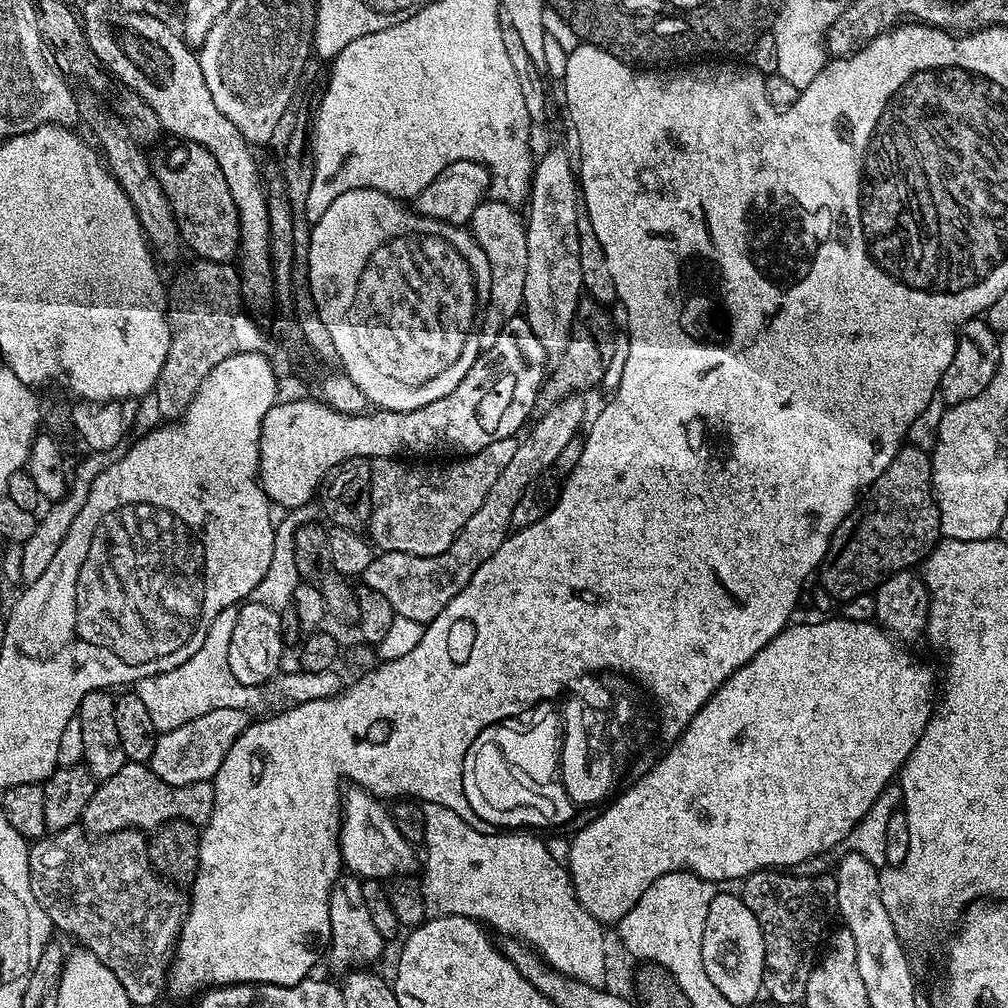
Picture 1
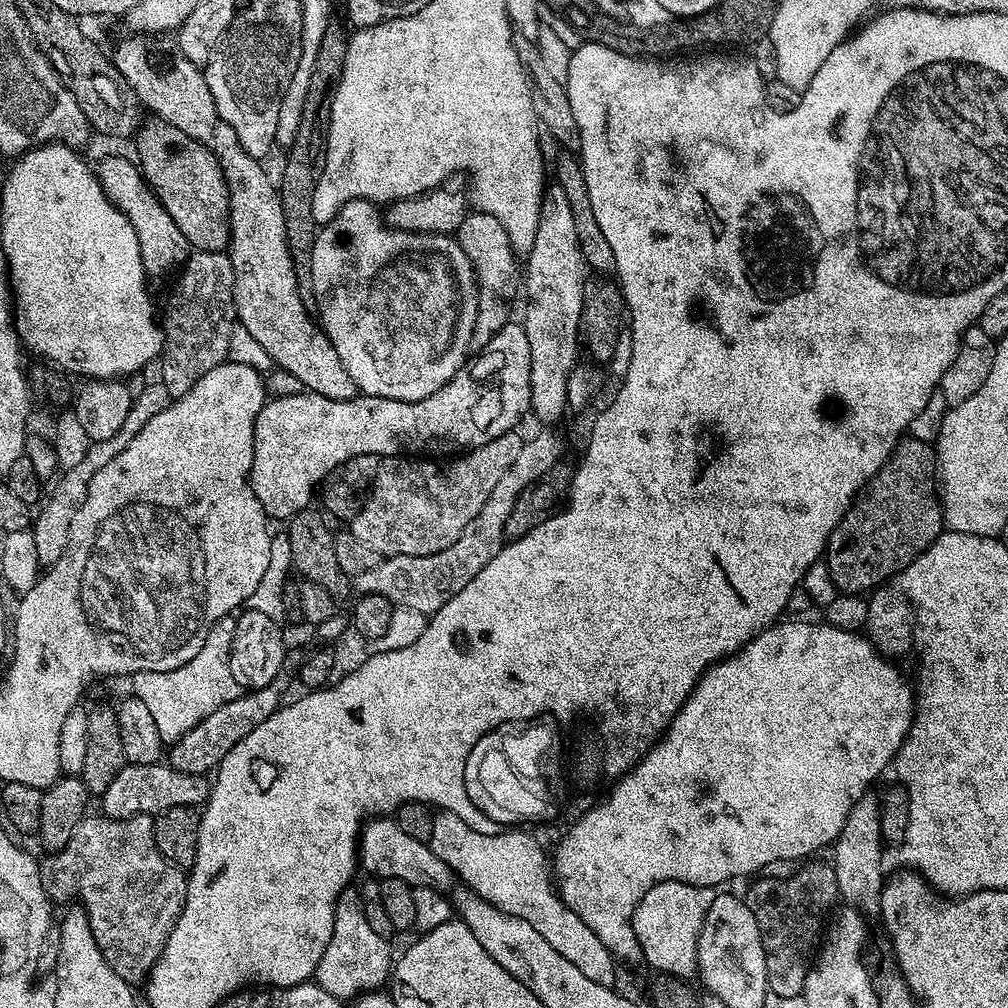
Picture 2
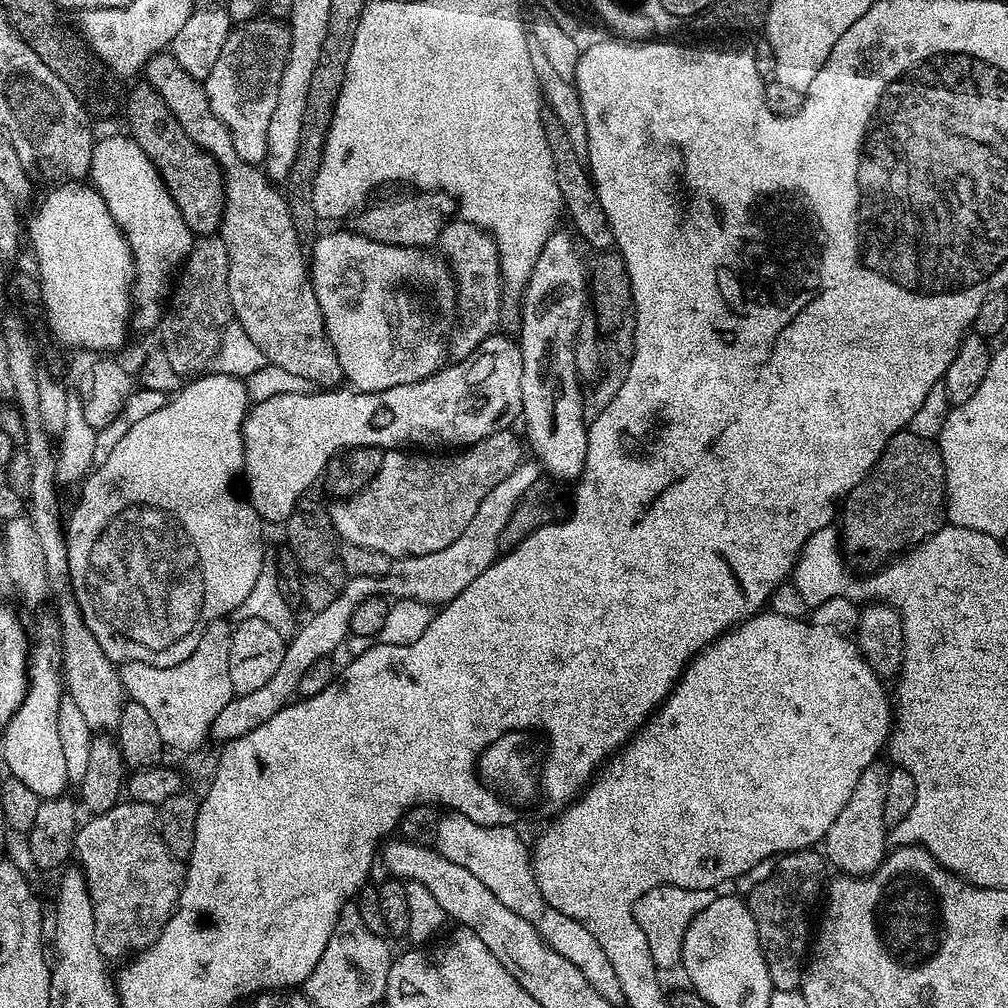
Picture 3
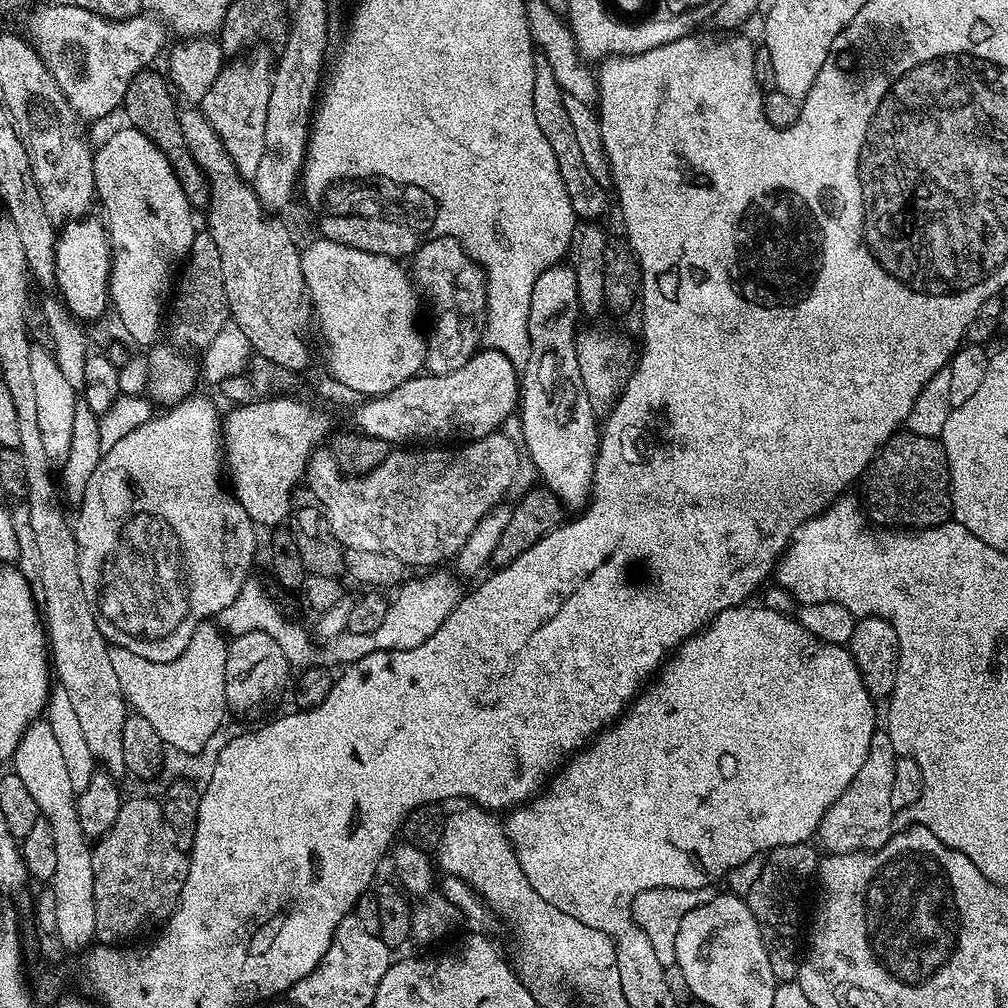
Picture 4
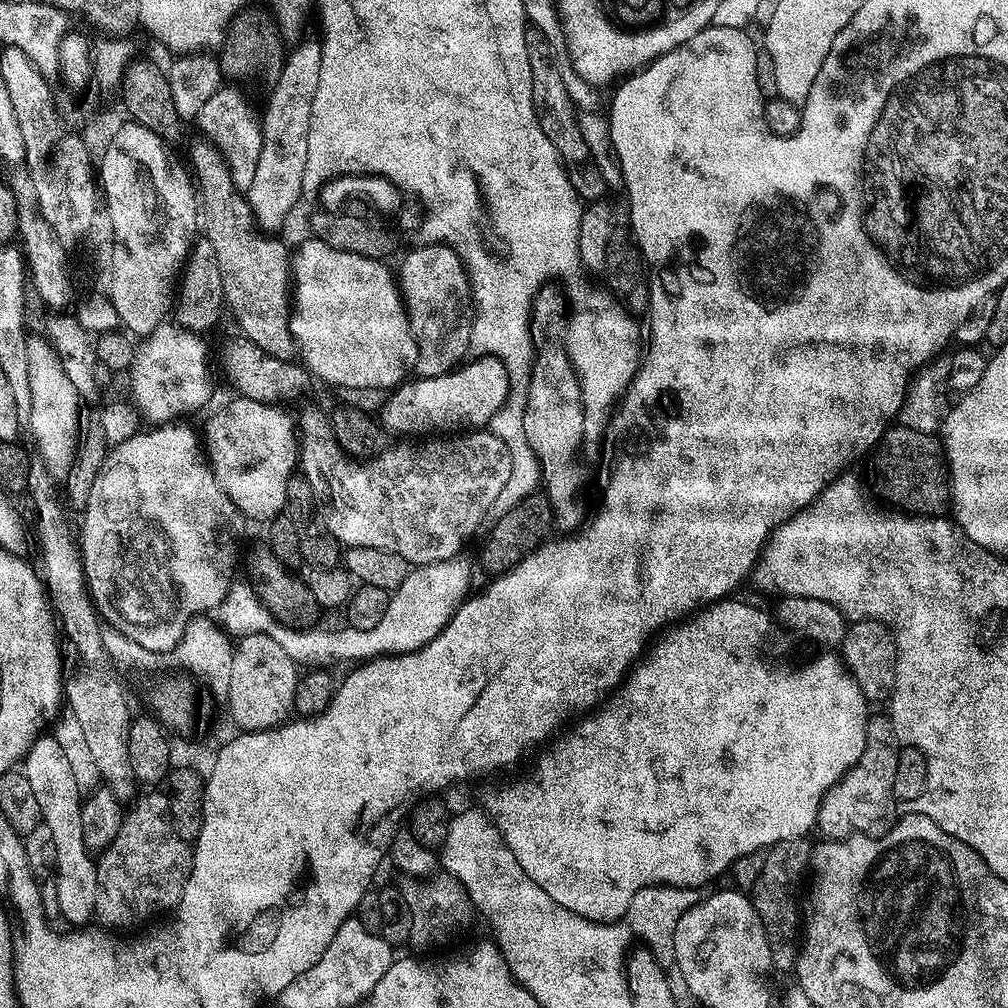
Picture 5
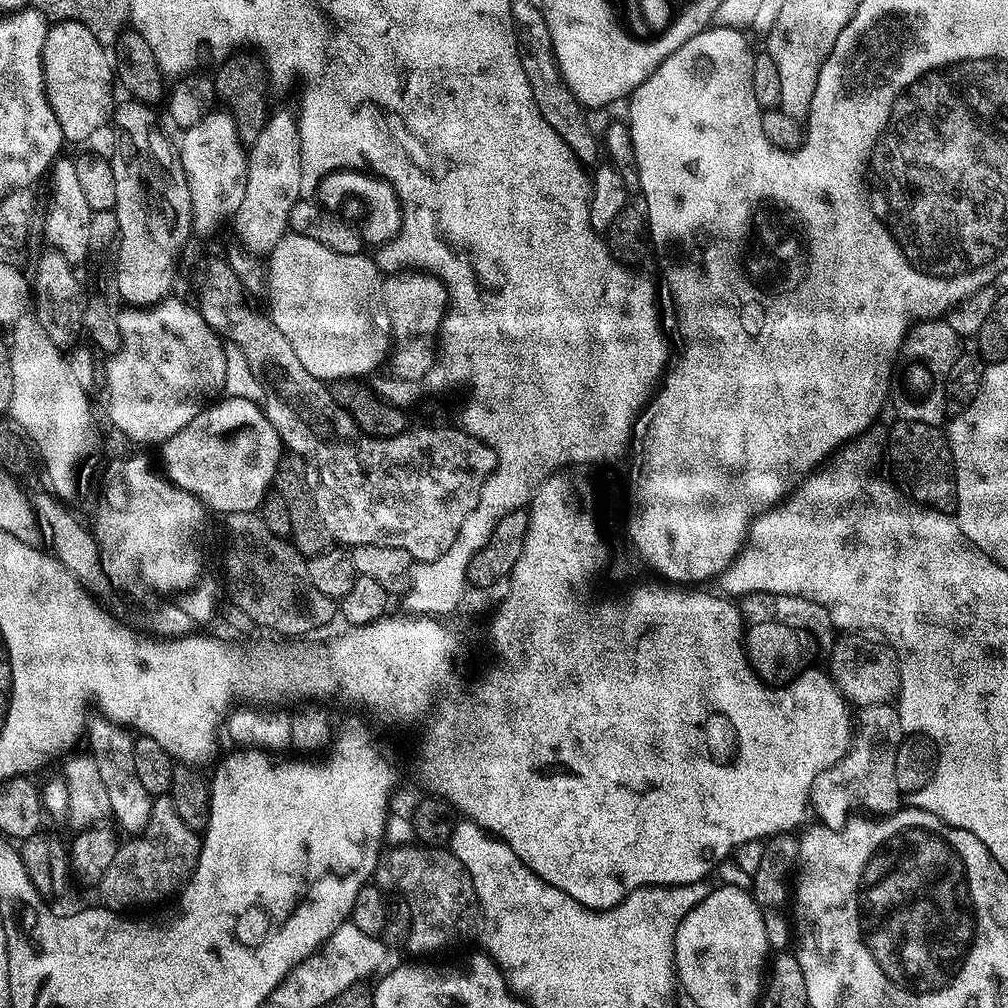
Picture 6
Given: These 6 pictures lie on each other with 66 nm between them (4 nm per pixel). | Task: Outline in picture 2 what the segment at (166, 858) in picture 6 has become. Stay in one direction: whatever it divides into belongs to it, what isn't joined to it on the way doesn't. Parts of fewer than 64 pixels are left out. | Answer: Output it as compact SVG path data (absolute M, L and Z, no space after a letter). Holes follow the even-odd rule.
M103 814L89 815L76 827L70 842L66 842L61 852L45 855L45 860L40 864L42 886L49 901L72 900L80 895L79 903L88 915L90 934L94 934L94 942L98 942L102 958L110 962L118 978L133 986L145 983L149 970L162 954L166 938L170 938L170 930L182 914L182 906L186 906L187 875L164 859L156 845L155 829L153 817L150 816L111 820Z

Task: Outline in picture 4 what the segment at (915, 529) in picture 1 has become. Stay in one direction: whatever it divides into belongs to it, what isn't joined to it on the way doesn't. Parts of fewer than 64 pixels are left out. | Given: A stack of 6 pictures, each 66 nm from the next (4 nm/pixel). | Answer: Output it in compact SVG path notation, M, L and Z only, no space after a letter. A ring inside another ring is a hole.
M907 430L893 432L868 465L863 484L862 500L873 525L899 526L904 530L935 528L952 516L952 479L944 446L937 437Z

